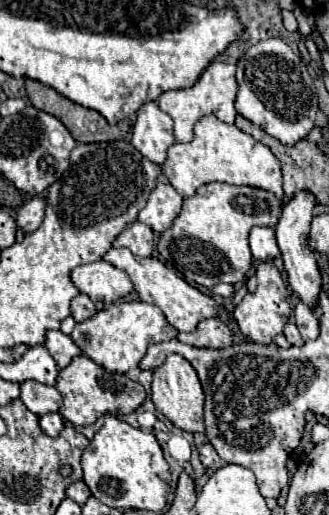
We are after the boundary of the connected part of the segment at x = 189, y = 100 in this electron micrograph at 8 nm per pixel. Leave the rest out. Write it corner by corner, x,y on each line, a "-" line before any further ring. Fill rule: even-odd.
210,62
202,76
198,78
198,82
190,88
182,88
182,90
168,90
164,94
160,94
158,98
158,106
172,116
174,120
174,132
176,132
176,140
178,142
190,142
194,136
194,124
208,114
218,116
222,122
232,124
236,118
236,108
234,108
234,98
238,92
238,82
236,82
236,64
230,62

